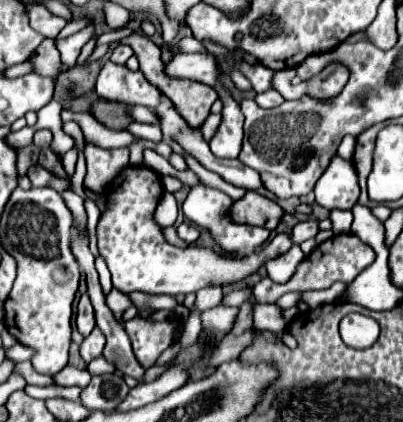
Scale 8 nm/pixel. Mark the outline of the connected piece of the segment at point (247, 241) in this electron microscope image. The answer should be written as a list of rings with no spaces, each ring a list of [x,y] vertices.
[[[194,186],[192,192],[188,194],[186,202],[184,202],[184,216],[190,220],[190,222],[196,222],[196,226],[200,228],[206,228],[212,236],[212,240],[222,248],[224,254],[246,254],[248,250],[258,250],[260,246],[266,244],[266,240],[270,236],[270,231],[265,227],[260,226],[248,226],[248,224],[238,224],[232,220],[230,216],[230,206],[232,202],[226,202],[226,194],[220,192],[220,190],[214,190],[214,188],[208,188],[208,186]]]

